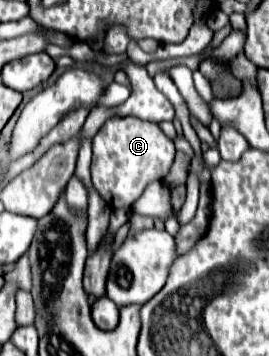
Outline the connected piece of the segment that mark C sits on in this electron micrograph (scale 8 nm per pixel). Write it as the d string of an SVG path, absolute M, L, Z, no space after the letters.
M111 117L101 125L93 137L91 179L97 193L109 203L109 207L131 207L143 193L145 185L153 179L163 179L175 159L175 145L159 129L157 123L141 121L137 117Z

